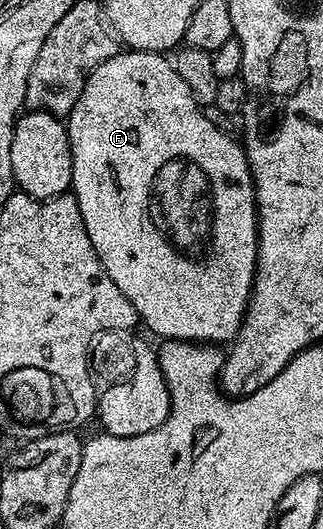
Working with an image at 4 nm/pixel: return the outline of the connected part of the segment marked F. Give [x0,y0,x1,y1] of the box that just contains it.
[66,49,256,344]

